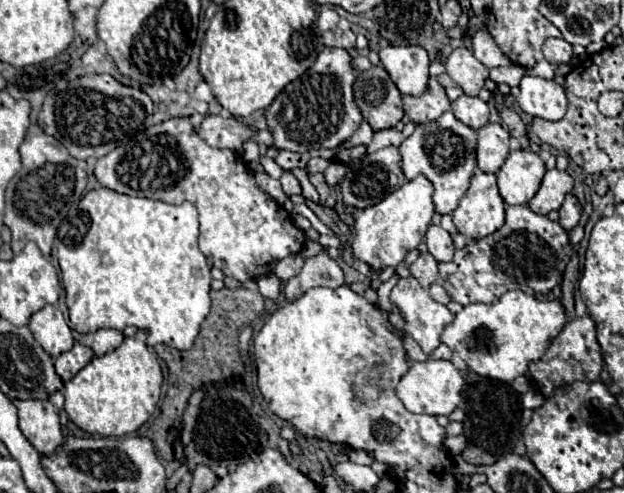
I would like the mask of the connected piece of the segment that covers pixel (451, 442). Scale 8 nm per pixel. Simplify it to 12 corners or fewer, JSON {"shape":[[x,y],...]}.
{"shape":[[463,435],[447,437],[443,447],[451,455],[463,451]]}

